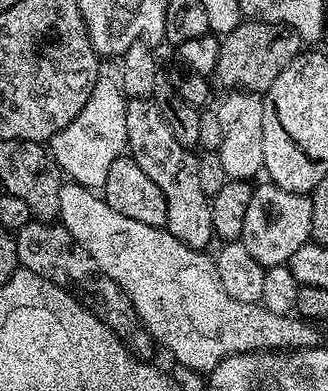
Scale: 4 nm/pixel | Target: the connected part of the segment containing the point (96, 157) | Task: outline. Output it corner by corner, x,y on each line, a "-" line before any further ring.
98,79
89,94
87,108
48,142
47,148
57,168
68,180
70,177
77,184
65,183
61,186
60,224
64,225
67,231
71,231
71,235
75,235
77,242
87,250
91,259
95,259
95,263
99,263
101,270
111,275
111,279
115,279
119,287
123,287
127,299
131,299
139,319
145,324
146,331
153,336
154,342
160,348
162,345
185,369
194,369
197,373
208,375
225,357
258,351
292,351
310,348
311,327
307,321
297,315
280,317
267,311
260,303
252,305
243,303
239,299
231,299
231,295
227,295
227,291
221,286
222,274
218,270
217,262
208,252
179,243
179,239
175,239
175,235
171,235
166,228
147,227
147,223
138,223
136,219
127,219
127,215
119,215
119,211
115,211
106,203
104,196
97,194
96,197
89,190
104,190
111,163
115,163
115,159
126,152
126,100
116,80

